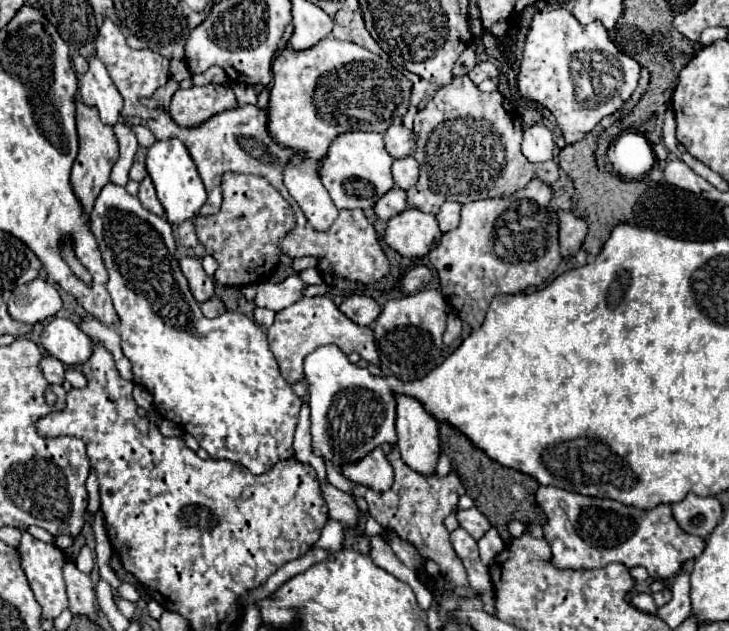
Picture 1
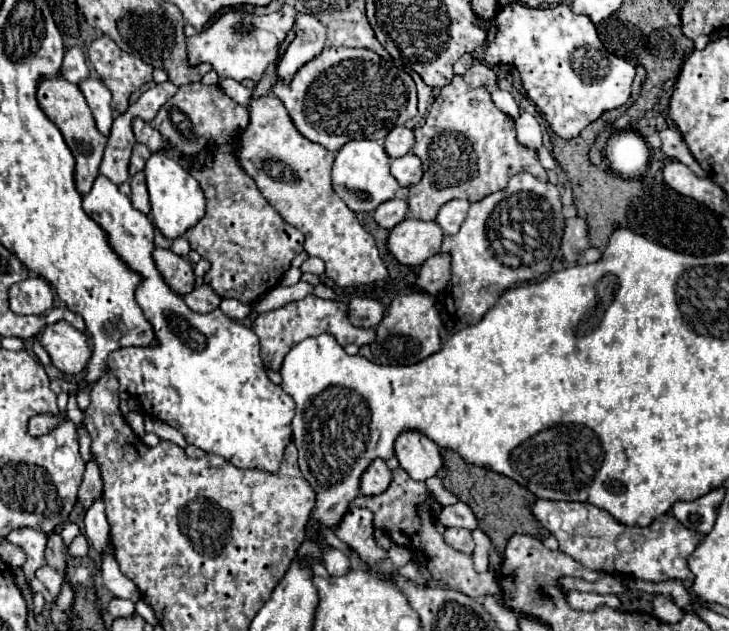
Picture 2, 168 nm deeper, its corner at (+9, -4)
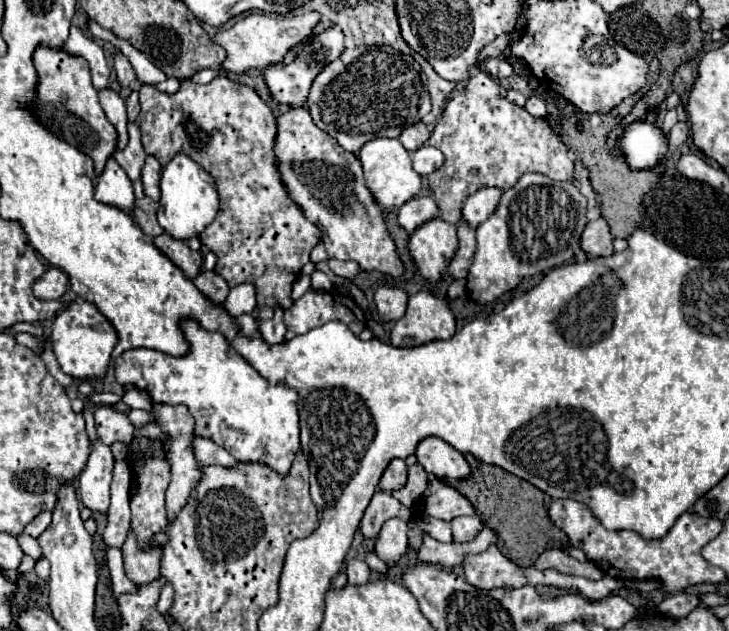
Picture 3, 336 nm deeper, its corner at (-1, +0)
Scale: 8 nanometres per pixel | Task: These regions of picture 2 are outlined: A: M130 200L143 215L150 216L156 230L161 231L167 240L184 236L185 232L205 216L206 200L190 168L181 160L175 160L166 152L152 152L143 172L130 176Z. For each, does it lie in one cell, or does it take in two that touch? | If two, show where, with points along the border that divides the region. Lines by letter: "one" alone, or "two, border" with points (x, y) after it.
A: two, border (142, 172), (149, 197), (150, 215)

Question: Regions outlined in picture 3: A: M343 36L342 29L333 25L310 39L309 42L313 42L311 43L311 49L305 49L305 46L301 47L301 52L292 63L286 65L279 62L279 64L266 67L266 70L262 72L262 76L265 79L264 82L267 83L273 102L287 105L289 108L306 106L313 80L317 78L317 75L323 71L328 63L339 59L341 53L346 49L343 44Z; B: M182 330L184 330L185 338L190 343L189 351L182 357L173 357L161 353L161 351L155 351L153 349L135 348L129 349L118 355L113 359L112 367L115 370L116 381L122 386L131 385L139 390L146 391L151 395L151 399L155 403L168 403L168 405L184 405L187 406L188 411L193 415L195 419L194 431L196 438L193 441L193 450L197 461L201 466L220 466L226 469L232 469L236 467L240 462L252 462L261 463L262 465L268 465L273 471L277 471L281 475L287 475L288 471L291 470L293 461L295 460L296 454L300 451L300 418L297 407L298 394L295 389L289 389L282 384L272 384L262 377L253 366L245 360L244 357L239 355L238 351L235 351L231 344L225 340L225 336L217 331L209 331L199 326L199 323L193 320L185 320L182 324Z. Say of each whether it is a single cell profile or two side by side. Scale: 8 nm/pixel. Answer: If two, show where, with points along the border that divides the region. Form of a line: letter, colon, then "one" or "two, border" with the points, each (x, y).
A: one
B: two, border (196, 436), (210, 438), (240, 461)

